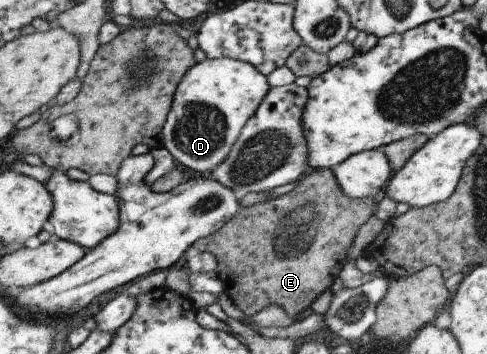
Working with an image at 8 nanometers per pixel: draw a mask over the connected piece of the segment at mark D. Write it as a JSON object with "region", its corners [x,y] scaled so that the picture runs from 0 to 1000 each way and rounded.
{"region":[[[419,167],[390,195],[363,249],[357,268],[355,302],[335,362],[337,415],[353,435],[361,460],[378,466],[390,480],[431,494],[437,480],[468,449],[478,407],[487,401],[503,350],[528,322],[530,302],[559,249],[550,240],[550,220],[532,192],[505,172],[485,167]]]}

